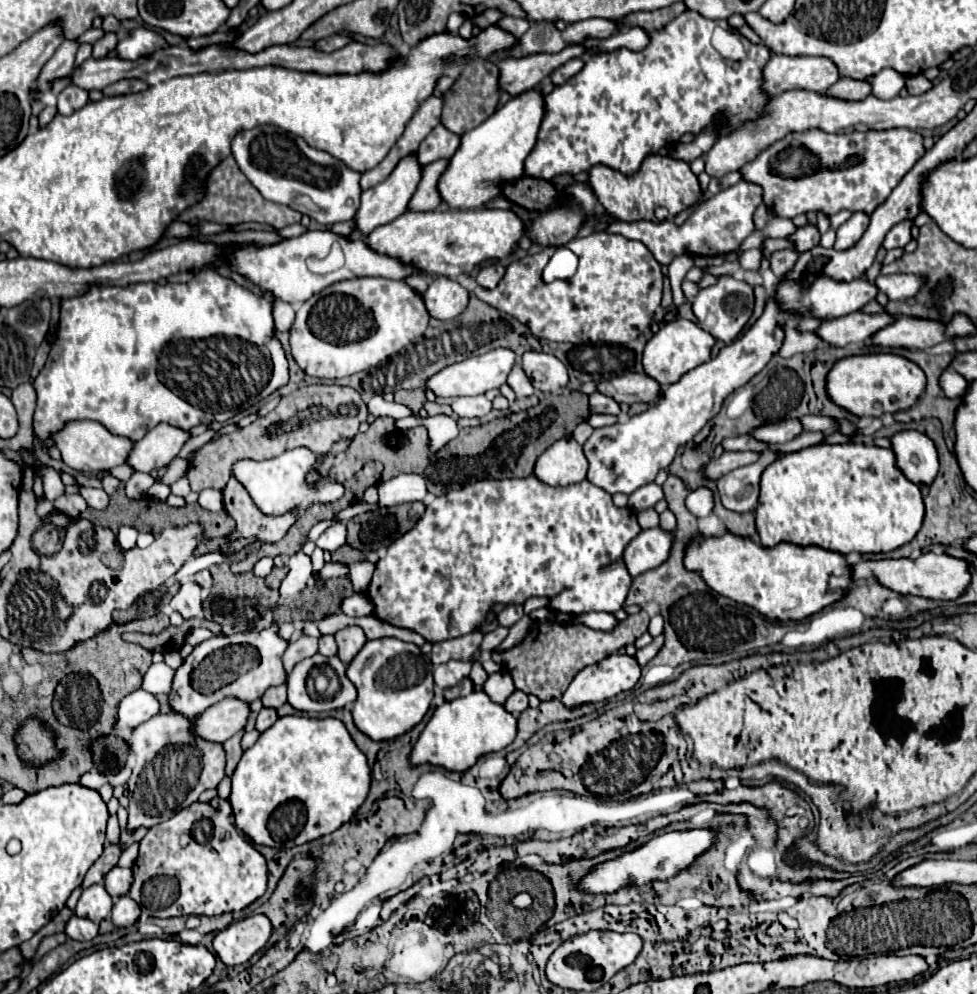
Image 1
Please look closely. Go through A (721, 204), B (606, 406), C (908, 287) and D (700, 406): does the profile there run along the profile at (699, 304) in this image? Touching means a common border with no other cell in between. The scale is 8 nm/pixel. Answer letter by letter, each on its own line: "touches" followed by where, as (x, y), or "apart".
A: apart
B: apart
C: apart
D: touches (734, 340)

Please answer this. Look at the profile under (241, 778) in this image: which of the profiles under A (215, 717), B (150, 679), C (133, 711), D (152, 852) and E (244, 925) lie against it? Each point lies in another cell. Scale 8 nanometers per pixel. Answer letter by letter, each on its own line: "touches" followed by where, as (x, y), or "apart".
A: apart
B: apart
C: apart
D: touches (241, 832)
E: apart

